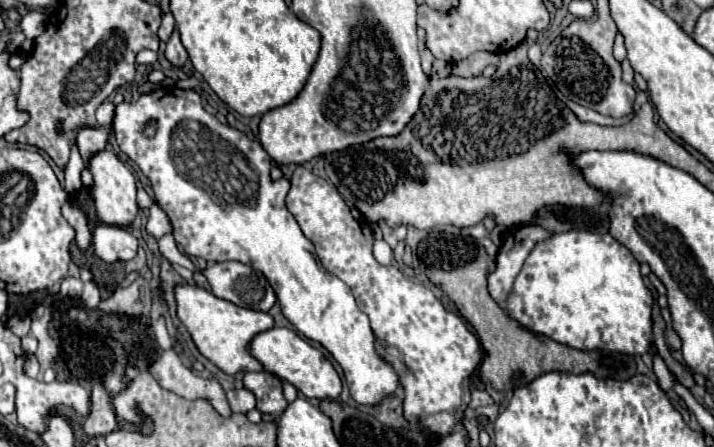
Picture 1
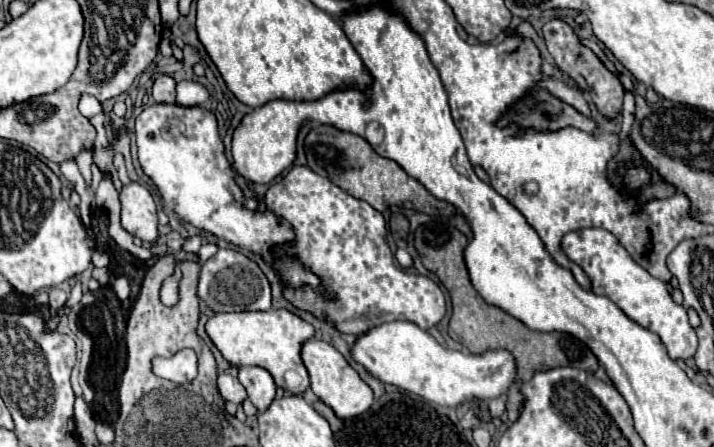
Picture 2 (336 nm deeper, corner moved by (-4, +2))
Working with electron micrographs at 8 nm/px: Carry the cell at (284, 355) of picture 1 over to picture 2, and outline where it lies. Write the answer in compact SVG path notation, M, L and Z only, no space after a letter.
M310 339L304 343L302 347L302 361L310 373L310 387L314 391L314 395L324 401L340 419L350 419L350 417L358 417L364 411L370 409L372 401L374 401L374 393L368 387L366 381L360 379L358 371L344 359L344 355L334 349L330 343L324 341L316 341Z

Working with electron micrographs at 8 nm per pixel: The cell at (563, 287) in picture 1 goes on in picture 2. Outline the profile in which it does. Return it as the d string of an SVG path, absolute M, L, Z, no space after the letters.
M596 227L572 231L562 239L562 249L568 255L568 259L572 259L586 271L586 275L592 281L592 291L614 301L634 323L660 335L674 361L686 361L696 353L698 339L696 331L688 323L686 309L674 303L674 299L668 293L668 285L652 277L644 267L640 267L610 231Z

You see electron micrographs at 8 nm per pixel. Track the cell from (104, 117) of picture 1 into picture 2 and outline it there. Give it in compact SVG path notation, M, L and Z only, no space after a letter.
M82 95L82 97L80 97L78 109L80 109L80 113L84 115L84 117L92 117L92 115L96 115L96 113L102 111L98 99L96 99L96 97L90 97L90 95Z

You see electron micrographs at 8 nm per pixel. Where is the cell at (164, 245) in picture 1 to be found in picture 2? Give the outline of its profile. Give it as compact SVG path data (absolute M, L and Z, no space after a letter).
M220 249L214 257L202 263L198 297L214 313L234 313L234 311L268 311L272 307L270 285L262 269L236 249Z

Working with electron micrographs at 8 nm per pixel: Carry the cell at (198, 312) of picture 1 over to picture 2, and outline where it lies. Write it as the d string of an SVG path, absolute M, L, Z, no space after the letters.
M288 309L216 313L208 319L206 333L230 365L264 367L274 377L274 383L292 395L300 395L308 389L310 379L302 363L300 349L308 339L314 337L314 327Z

